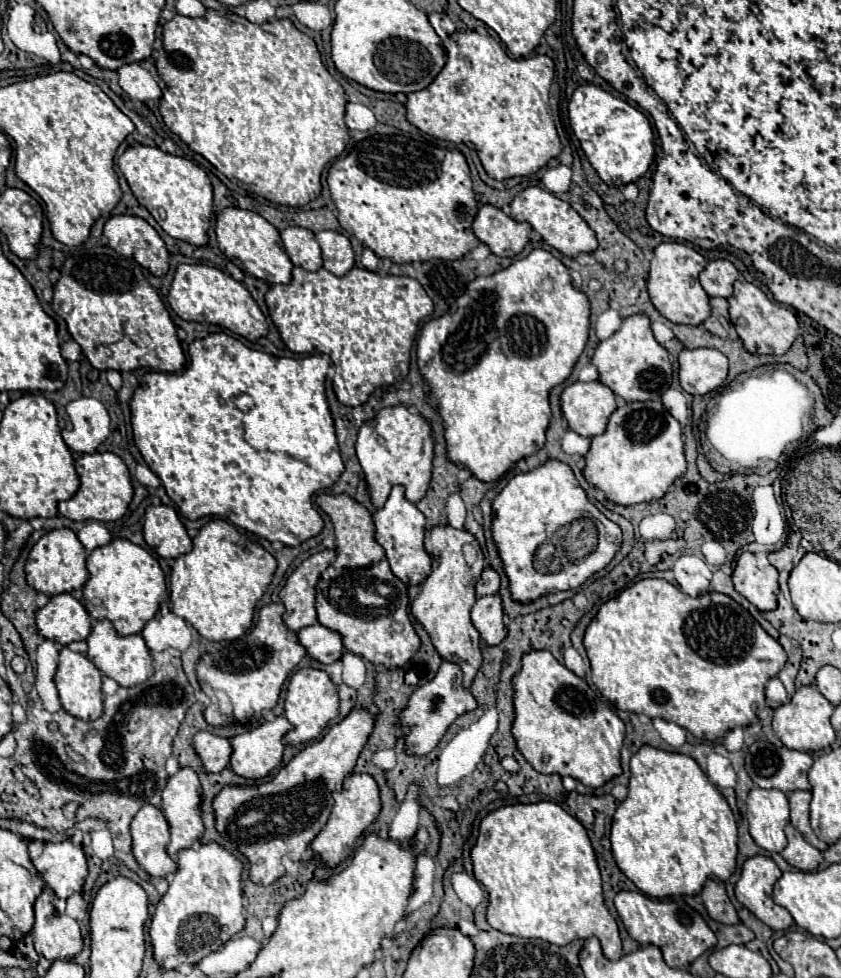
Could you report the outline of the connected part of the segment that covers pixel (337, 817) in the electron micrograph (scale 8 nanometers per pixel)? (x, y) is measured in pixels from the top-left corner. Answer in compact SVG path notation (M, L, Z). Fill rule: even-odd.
M350 774L344 780L344 788L334 794L334 802L336 804L332 808L332 814L330 814L326 826L322 828L322 832L312 842L314 852L328 866L336 866L336 862L344 862L348 858L348 854L354 850L356 840L360 838L360 834L378 818L380 808L382 808L380 788L370 774Z

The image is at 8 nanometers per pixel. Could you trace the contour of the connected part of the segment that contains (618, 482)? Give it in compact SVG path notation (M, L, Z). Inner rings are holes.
M646 400L646 402L628 402L626 406L618 408L608 422L604 434L592 438L592 448L586 454L586 468L584 478L598 490L606 494L608 500L630 506L640 502L650 502L662 498L668 486L686 472L684 462L684 442L682 442L682 426L680 422L664 408L662 402Z

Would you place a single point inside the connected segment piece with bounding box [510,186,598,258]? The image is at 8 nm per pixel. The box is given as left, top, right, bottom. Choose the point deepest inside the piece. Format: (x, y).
(561, 226)

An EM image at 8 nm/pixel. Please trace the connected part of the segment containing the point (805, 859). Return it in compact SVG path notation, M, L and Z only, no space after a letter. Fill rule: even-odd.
M792 824L786 826L786 838L788 838L788 846L780 852L782 858L790 866L794 866L802 872L816 872L816 868L824 862L822 852L816 850L814 846L810 846Z

